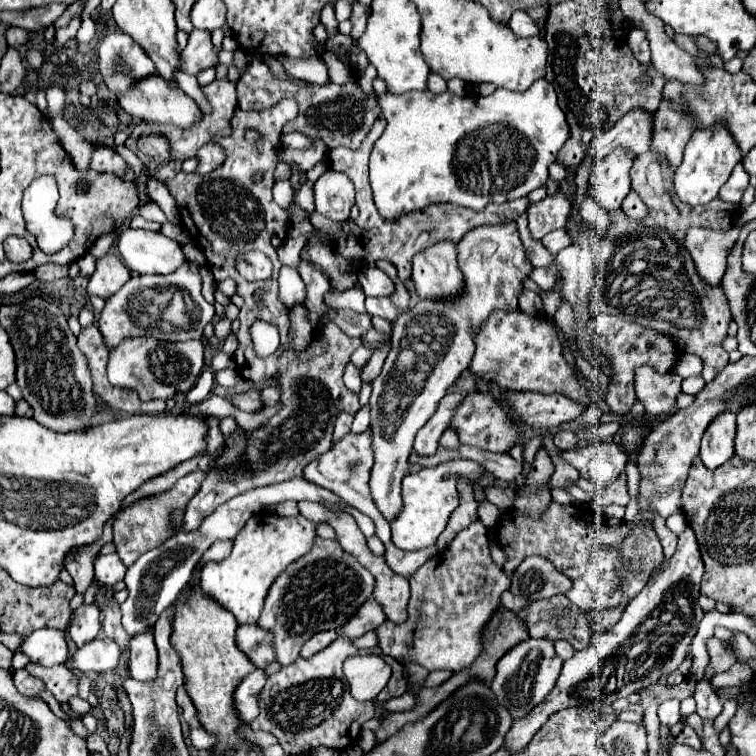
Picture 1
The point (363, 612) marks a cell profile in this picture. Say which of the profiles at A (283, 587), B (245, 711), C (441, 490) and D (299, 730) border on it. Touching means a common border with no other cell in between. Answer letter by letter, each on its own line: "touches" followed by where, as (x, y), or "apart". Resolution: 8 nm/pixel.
A: touches (354, 613)
B: apart
C: apart
D: touches (345, 636)

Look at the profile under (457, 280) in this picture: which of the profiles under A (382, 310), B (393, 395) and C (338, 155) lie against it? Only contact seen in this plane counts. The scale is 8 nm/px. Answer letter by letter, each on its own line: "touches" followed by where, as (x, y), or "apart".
A: apart
B: touches (463, 277)
C: touches (426, 248)

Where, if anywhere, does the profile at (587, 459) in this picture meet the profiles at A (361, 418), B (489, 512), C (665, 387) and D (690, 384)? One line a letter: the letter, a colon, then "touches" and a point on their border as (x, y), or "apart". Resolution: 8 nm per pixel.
A: apart
B: apart
C: apart
D: apart

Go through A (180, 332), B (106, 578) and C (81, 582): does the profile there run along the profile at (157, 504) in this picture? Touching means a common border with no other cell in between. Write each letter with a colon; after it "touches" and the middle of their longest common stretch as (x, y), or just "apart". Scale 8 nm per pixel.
A: apart
B: touches (120, 559)
C: touches (112, 527)

